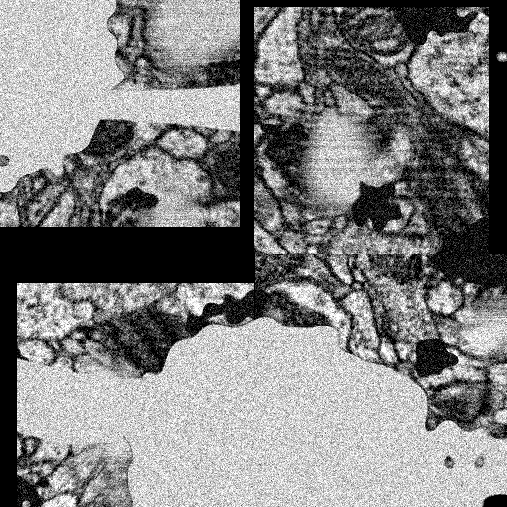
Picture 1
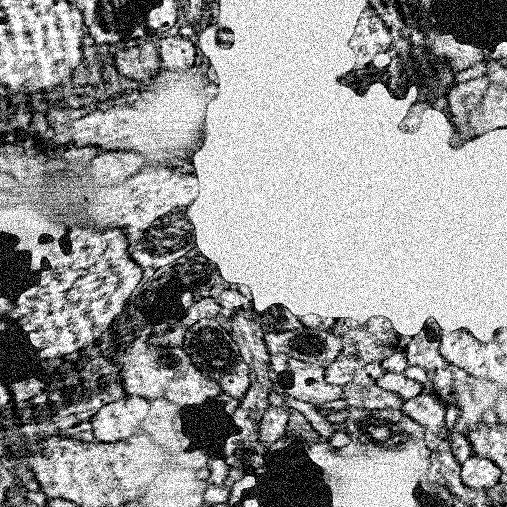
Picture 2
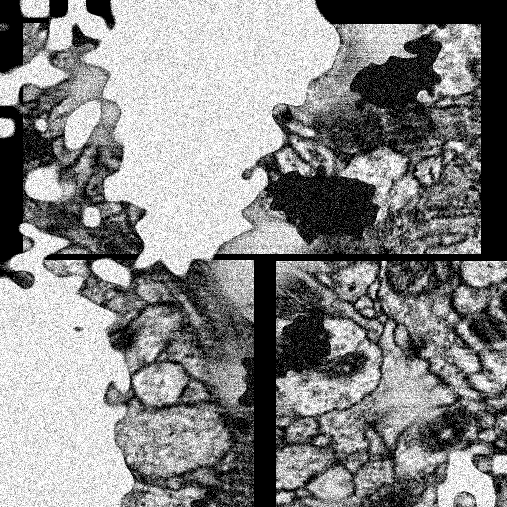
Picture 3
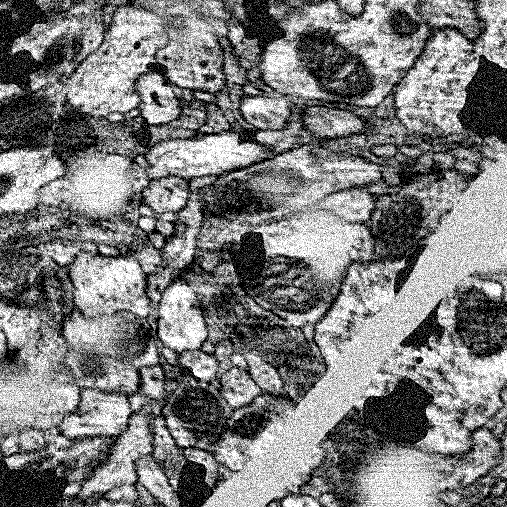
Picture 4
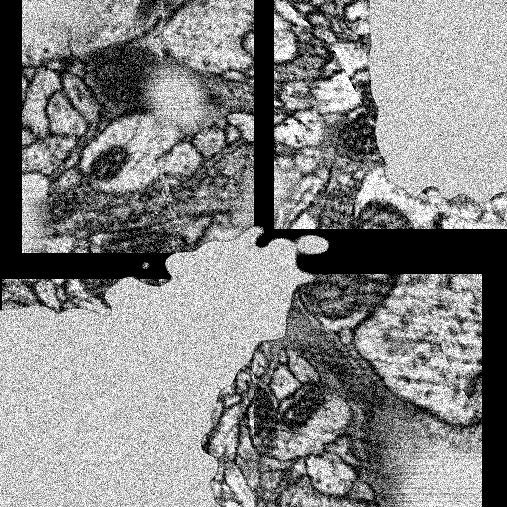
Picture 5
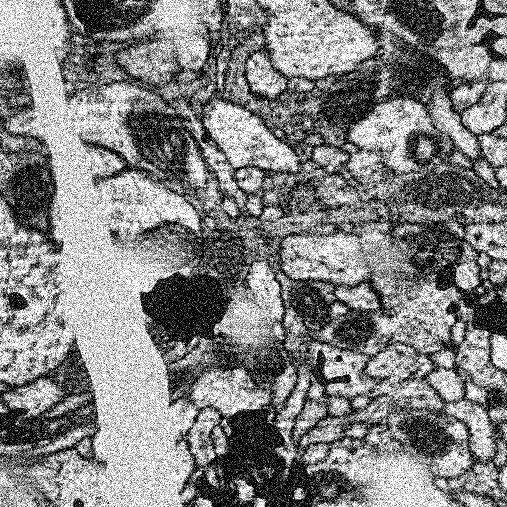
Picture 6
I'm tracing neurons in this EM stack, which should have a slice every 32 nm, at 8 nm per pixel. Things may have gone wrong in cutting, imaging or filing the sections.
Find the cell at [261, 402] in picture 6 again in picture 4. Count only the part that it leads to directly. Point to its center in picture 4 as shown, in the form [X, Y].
[257, 437]

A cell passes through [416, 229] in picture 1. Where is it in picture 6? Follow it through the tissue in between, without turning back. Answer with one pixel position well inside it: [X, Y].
[85, 448]

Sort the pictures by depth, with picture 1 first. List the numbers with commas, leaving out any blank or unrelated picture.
1, 5, 4, 3, 2, 6

